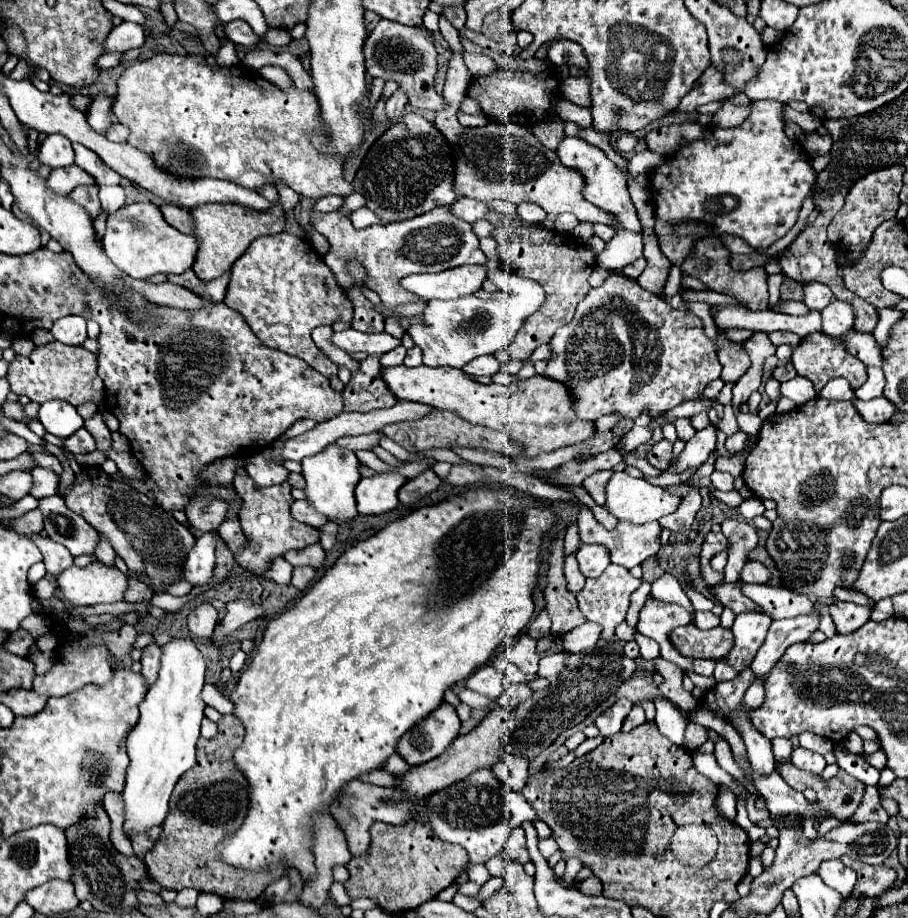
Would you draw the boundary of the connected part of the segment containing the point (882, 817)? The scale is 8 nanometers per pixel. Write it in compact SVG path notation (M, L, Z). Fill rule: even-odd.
M866 786L866 794L862 798L862 804L858 806L856 814L852 816L852 822L868 822L868 820L876 820L876 822L888 822L888 814L880 804L880 794L878 788L874 786Z

